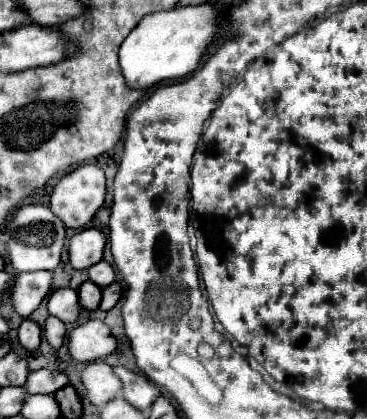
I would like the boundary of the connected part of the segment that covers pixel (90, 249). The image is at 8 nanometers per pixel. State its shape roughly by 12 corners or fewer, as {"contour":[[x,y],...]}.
{"contour":[[87,228],[69,240],[69,264],[87,270],[101,262],[105,236]]}

